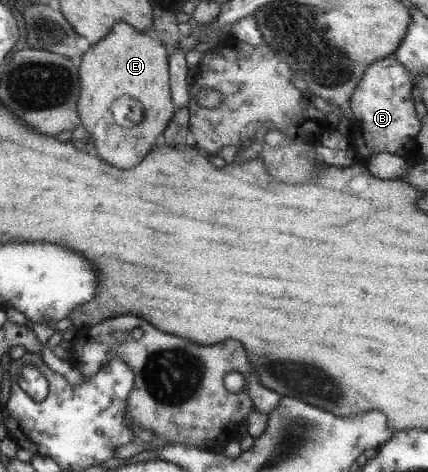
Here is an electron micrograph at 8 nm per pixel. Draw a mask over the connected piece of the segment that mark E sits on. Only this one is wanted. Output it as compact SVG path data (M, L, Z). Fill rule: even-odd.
M116 22L110 33L90 46L81 57L78 70L80 98L76 102L76 112L80 125L92 139L95 149L92 152L108 162L110 167L122 170L134 168L161 141L161 134L175 111L170 99L166 49L150 32L136 33L124 22ZM124 99L132 100L130 110L138 114L138 120L130 116L130 126L118 126L112 114L114 104L118 104L116 101Z

